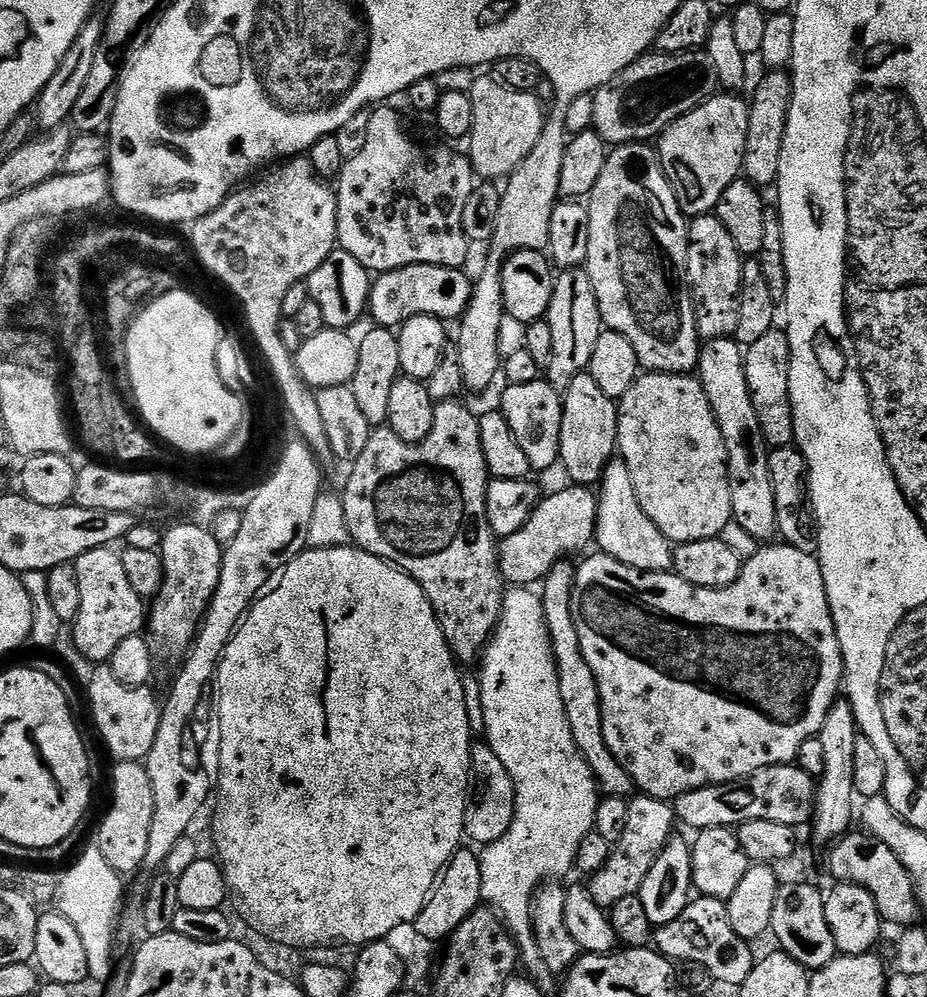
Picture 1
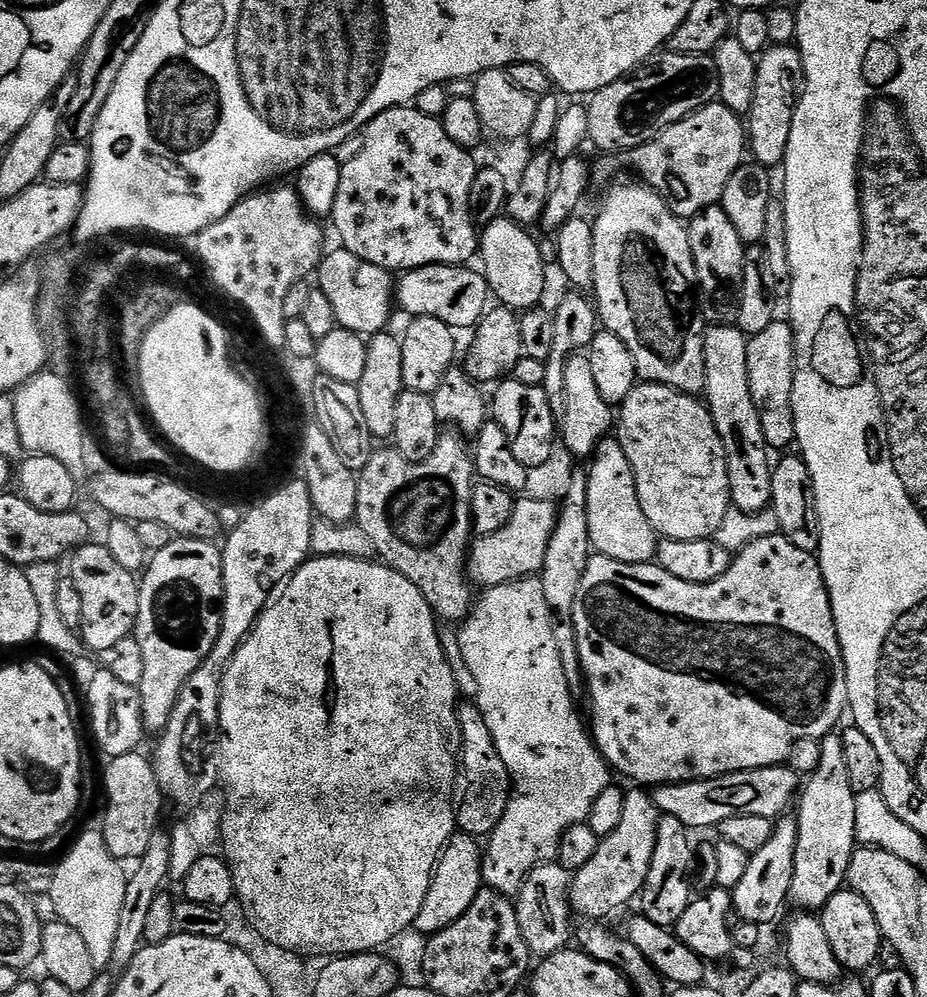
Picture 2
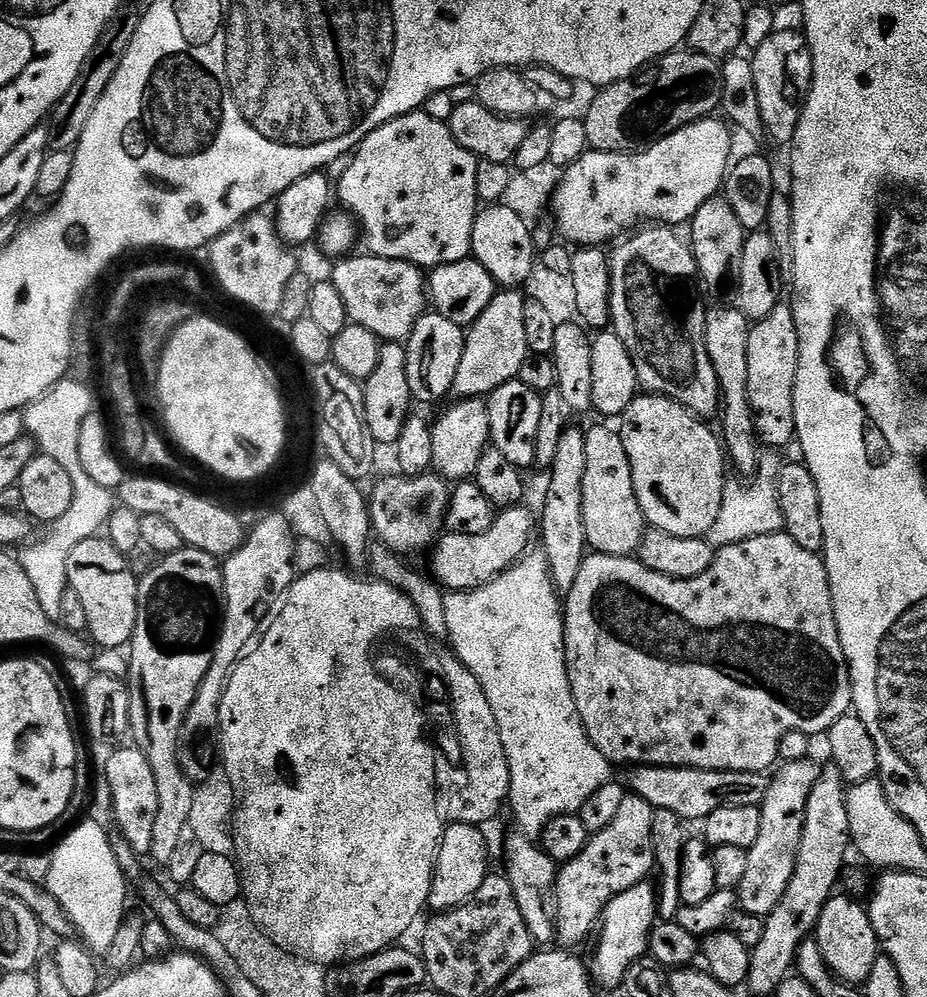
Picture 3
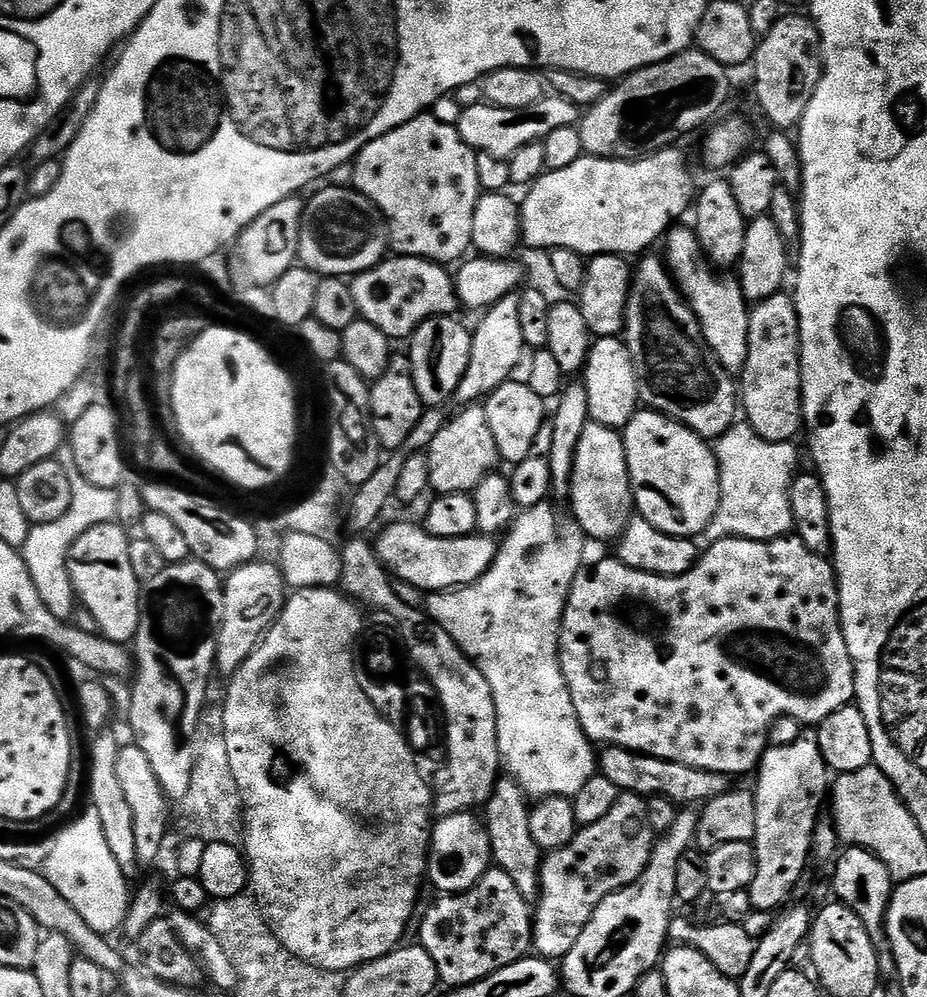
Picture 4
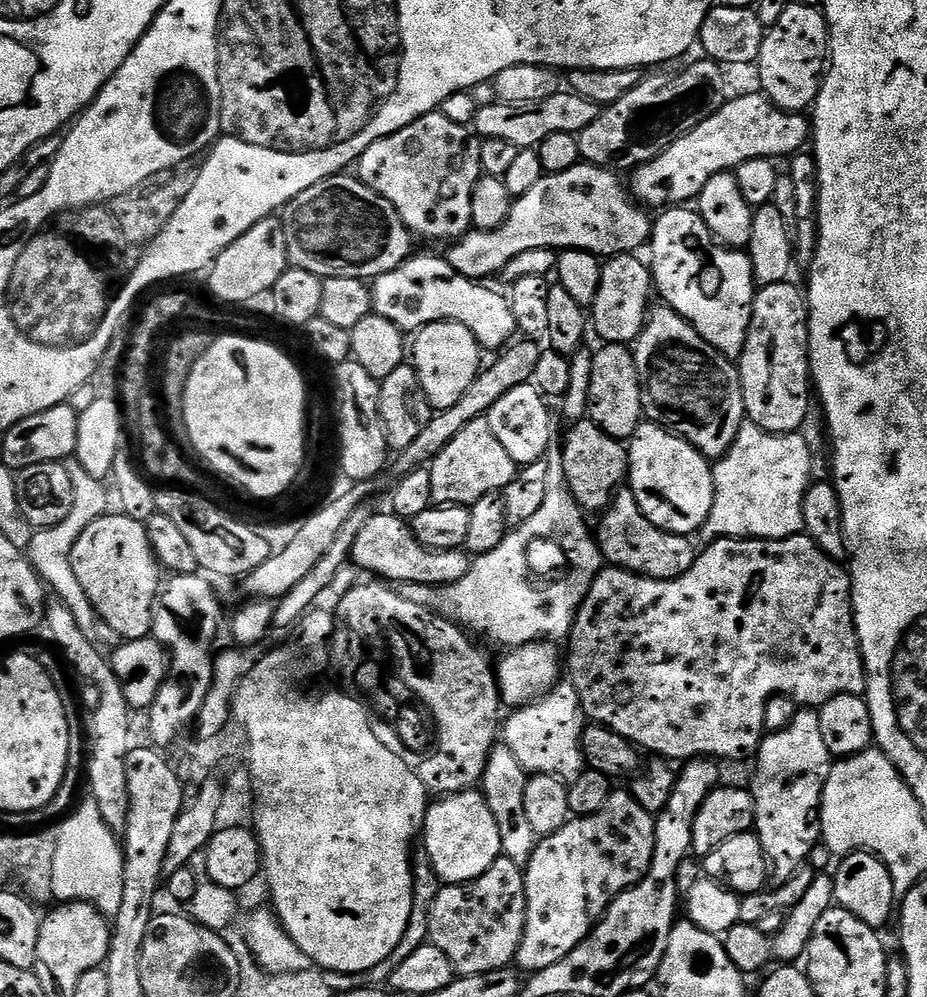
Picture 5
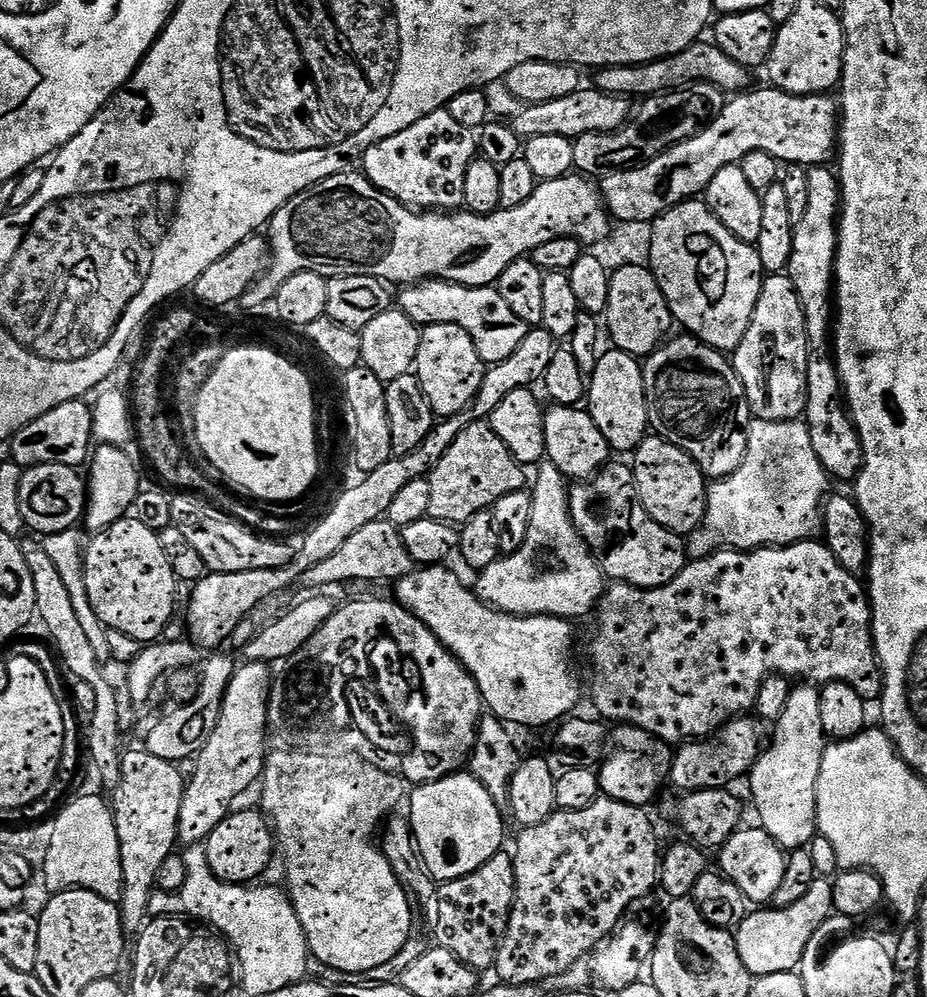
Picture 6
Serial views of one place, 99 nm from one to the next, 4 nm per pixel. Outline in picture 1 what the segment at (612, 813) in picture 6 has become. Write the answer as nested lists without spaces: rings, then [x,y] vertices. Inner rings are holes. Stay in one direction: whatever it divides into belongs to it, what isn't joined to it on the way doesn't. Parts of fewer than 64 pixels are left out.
[[[636,794],[630,800],[630,819],[626,821],[626,834],[614,845],[610,858],[587,881],[587,888],[596,905],[610,910],[622,898],[640,895],[642,882],[646,882],[646,874],[650,874],[650,866],[658,862],[658,856],[673,839],[672,827],[677,827],[675,807],[669,801],[659,800],[653,796]]]

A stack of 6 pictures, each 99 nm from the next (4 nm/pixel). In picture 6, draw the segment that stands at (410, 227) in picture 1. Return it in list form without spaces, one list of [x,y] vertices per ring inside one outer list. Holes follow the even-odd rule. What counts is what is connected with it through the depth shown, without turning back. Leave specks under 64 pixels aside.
[[[437,110],[426,114],[412,126],[406,126],[398,134],[385,140],[377,140],[369,148],[365,148],[362,153],[362,172],[375,188],[390,194],[413,210],[456,210],[464,202],[462,182],[466,180],[466,166],[470,166],[470,162],[477,159],[477,156],[477,133],[454,122],[447,110]]]

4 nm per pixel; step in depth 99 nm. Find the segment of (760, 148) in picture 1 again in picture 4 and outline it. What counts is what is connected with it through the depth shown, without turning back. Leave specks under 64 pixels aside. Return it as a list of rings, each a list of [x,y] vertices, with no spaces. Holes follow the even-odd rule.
[[[800,14],[781,15],[774,30],[767,32],[757,43],[754,57],[756,100],[776,130],[792,130],[799,125],[822,75],[820,35],[815,23],[807,15],[796,15]]]

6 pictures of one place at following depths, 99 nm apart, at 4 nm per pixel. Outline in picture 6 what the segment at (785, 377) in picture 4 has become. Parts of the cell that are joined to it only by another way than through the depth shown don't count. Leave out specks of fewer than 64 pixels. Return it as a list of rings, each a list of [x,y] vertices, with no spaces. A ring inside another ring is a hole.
[[[786,274],[765,275],[758,306],[730,363],[744,387],[751,415],[757,420],[799,420],[806,406],[808,335],[798,290]]]

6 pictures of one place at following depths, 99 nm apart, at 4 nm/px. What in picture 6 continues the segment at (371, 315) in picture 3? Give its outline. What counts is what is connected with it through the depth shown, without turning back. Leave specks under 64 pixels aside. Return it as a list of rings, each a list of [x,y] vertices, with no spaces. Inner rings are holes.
[[[422,280],[418,284],[410,284],[401,287],[398,292],[398,308],[412,319],[415,324],[427,326],[430,324],[453,324],[462,330],[466,330],[466,334],[470,334],[470,338],[474,342],[474,346],[478,350],[478,354],[484,359],[485,365],[491,366],[498,362],[506,362],[506,358],[510,358],[510,354],[514,354],[514,350],[518,350],[522,338],[526,338],[529,330],[529,324],[522,322],[522,318],[518,318],[518,314],[514,314],[514,310],[510,310],[510,306],[506,306],[506,302],[502,298],[502,294],[496,291],[495,287],[471,288],[470,286],[462,286],[455,284],[453,280]]]

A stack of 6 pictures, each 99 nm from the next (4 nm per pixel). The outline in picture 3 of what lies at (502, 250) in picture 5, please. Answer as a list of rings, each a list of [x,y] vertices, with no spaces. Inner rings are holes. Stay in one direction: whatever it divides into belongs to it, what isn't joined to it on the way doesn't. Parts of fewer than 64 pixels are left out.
[[[709,118],[696,120],[682,130],[674,130],[674,134],[651,144],[643,152],[585,152],[578,162],[566,169],[551,197],[550,212],[556,215],[552,215],[555,231],[561,237],[564,235],[563,239],[572,246],[608,246],[631,233],[641,222],[659,222],[664,226],[687,225],[692,216],[698,214],[698,206],[723,189],[734,160],[732,135],[733,129],[723,119]]]

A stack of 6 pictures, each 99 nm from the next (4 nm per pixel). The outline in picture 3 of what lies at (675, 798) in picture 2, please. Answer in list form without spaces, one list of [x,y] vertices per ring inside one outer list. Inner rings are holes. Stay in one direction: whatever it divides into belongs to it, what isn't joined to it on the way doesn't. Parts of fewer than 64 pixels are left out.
[[[638,764],[627,769],[626,788],[642,798],[654,810],[670,810],[685,822],[703,822],[722,806],[754,806],[759,808],[768,789],[769,777],[763,772],[711,772],[701,768],[658,768]]]

